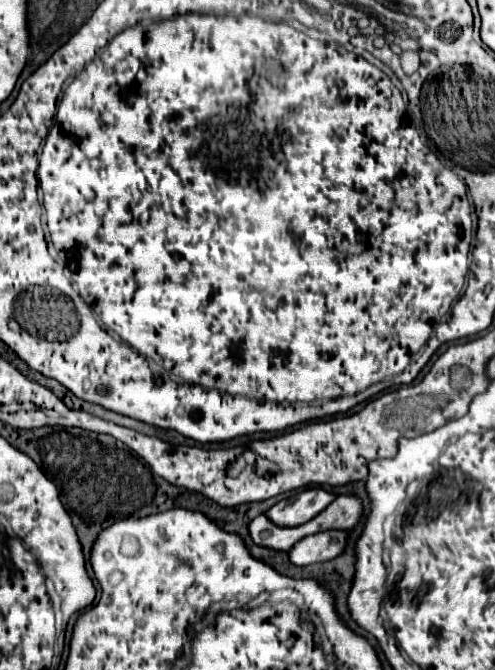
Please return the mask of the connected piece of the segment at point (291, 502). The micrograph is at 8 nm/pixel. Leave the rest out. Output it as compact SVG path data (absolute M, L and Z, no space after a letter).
M313 487L279 501L267 511L267 515L269 519L275 519L277 525L295 527L317 517L329 503L333 503L333 499L337 499L335 493L329 493L321 487Z

